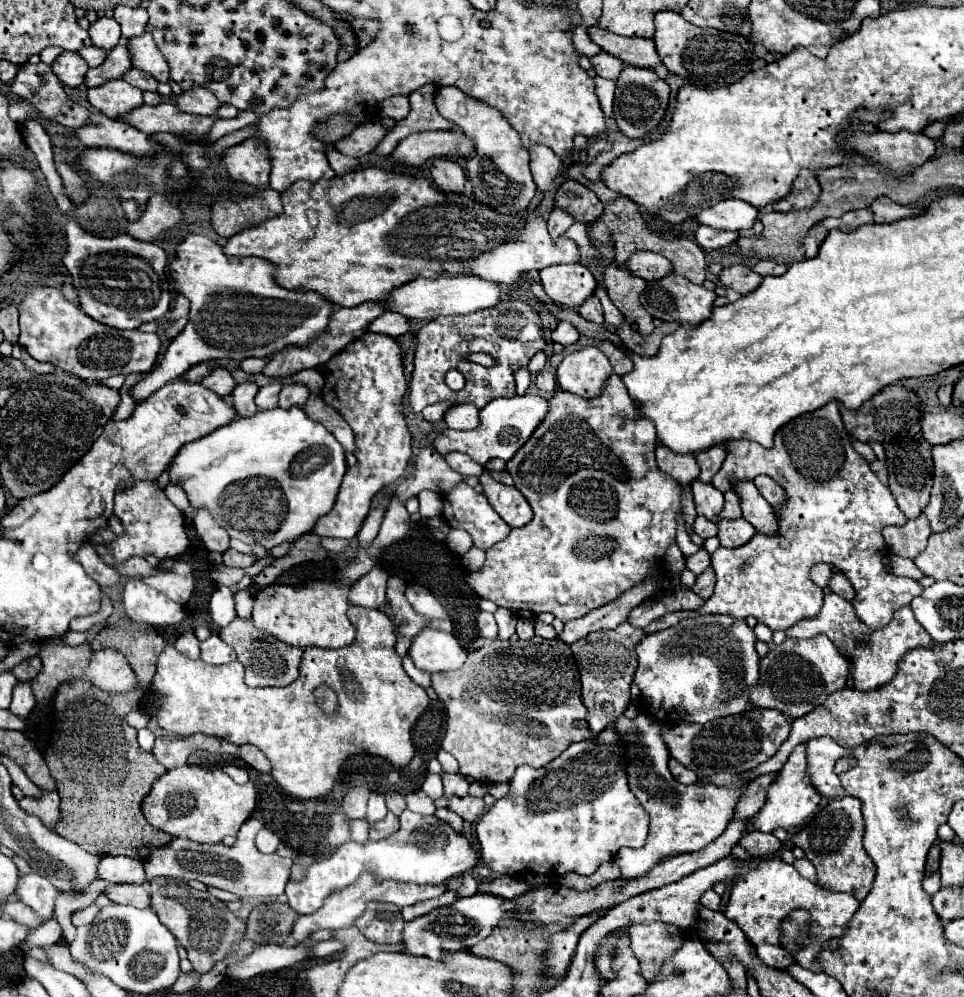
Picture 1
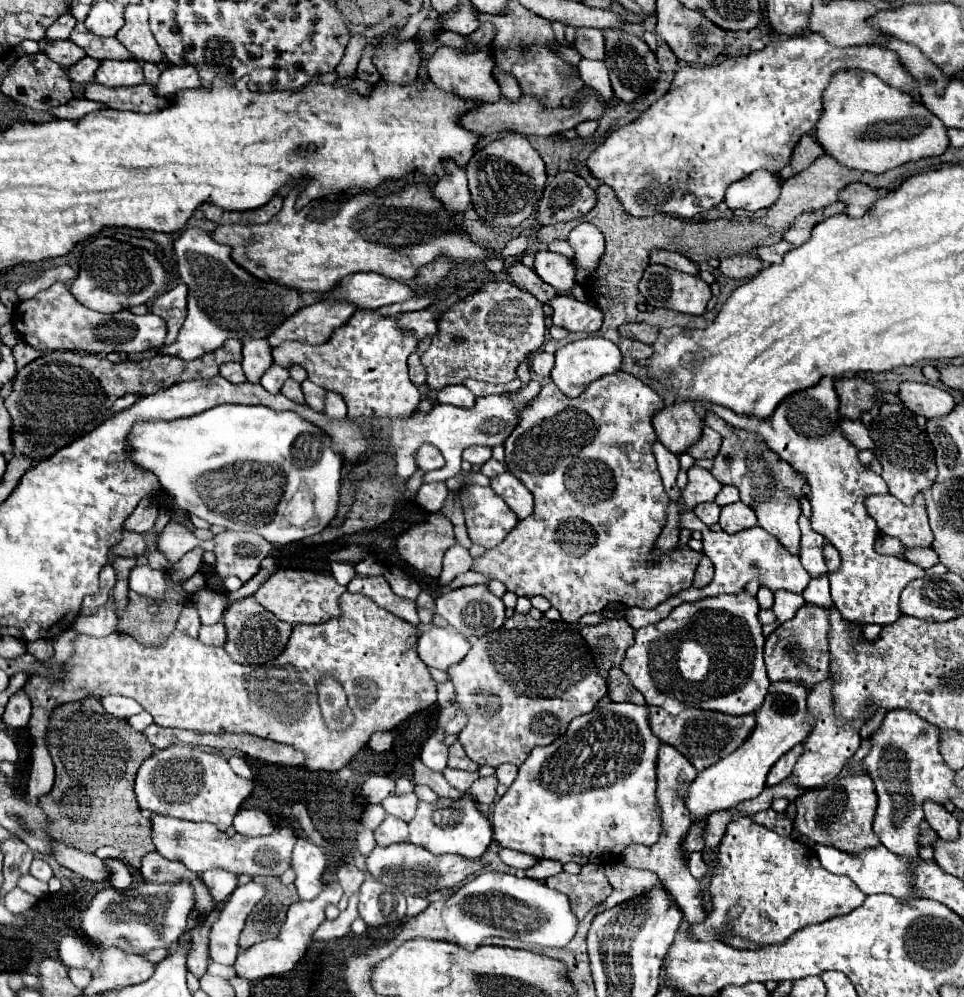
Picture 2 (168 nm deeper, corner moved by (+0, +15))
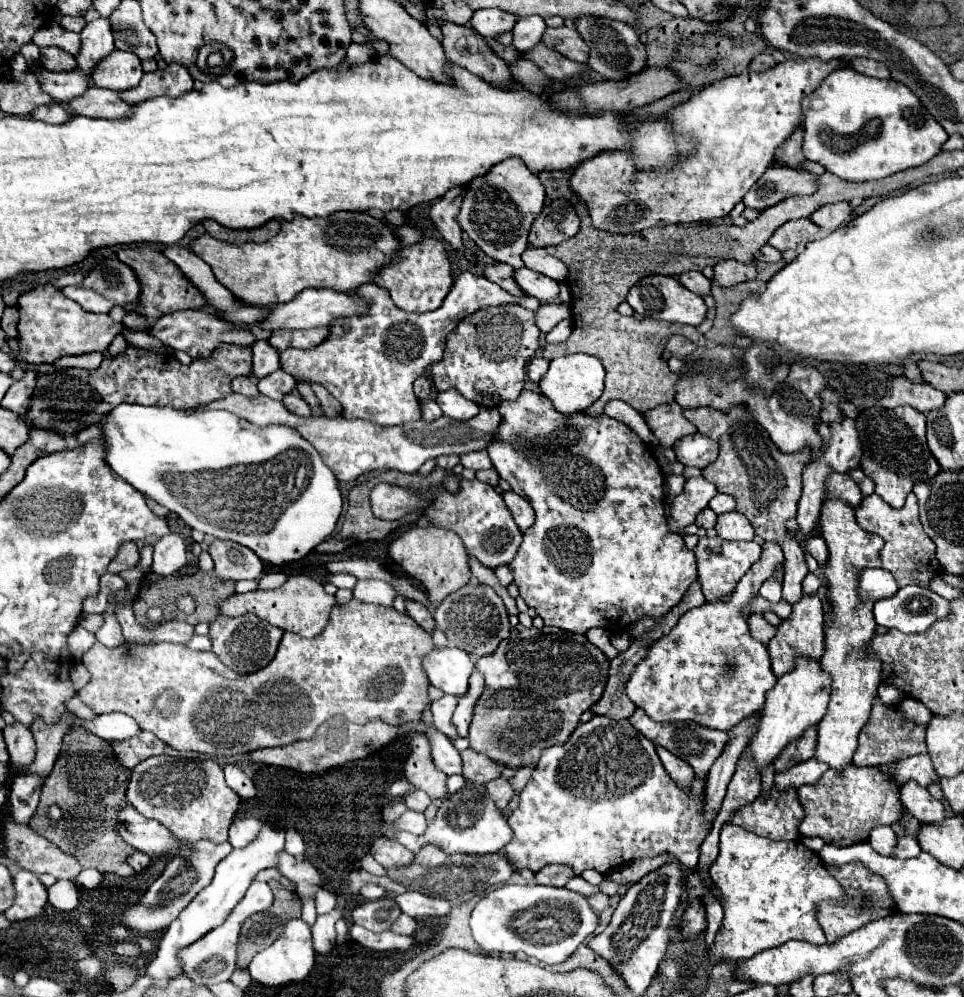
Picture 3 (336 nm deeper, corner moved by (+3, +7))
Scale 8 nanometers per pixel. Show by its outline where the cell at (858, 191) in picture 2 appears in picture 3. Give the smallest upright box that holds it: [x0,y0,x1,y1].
[811,202,851,230]

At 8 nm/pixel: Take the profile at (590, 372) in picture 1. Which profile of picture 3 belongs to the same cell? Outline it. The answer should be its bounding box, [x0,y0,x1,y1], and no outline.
[539,354,605,414]

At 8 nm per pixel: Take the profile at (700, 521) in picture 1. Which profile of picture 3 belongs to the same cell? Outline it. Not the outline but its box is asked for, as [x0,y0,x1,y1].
[695,508,717,528]

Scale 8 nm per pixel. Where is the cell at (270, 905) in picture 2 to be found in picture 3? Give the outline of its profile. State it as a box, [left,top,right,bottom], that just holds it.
[237,880,301,968]

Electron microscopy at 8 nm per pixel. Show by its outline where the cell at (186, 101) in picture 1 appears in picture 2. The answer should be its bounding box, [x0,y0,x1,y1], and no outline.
[156,66,200,98]

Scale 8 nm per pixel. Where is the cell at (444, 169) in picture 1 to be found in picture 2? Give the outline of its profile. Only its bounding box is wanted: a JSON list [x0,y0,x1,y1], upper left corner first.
[434,158,470,212]

